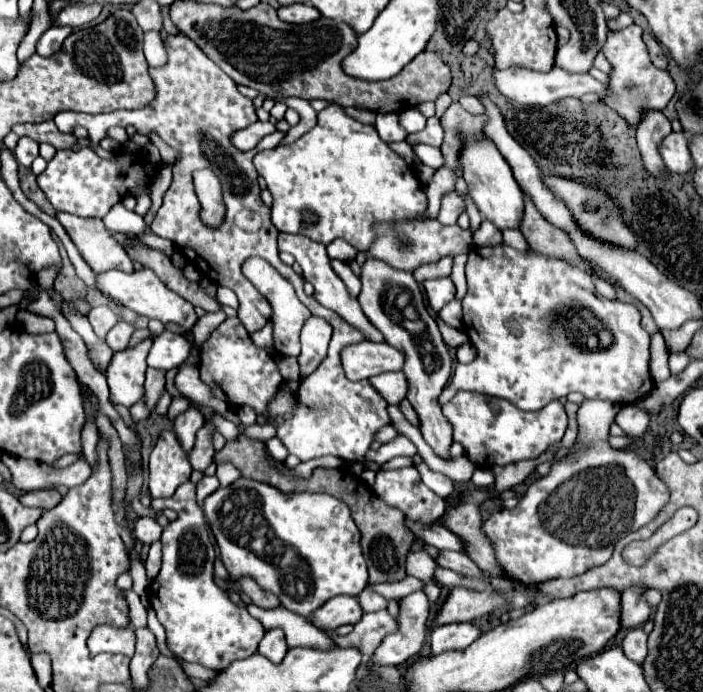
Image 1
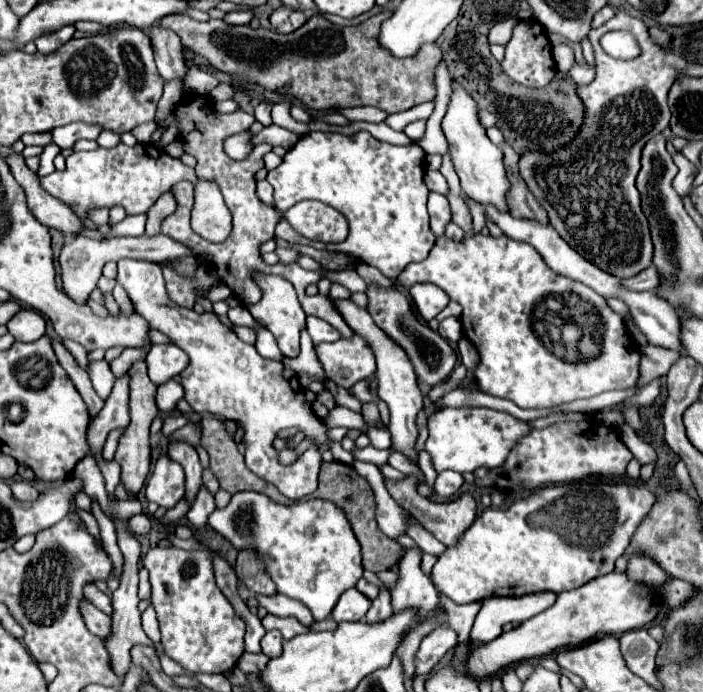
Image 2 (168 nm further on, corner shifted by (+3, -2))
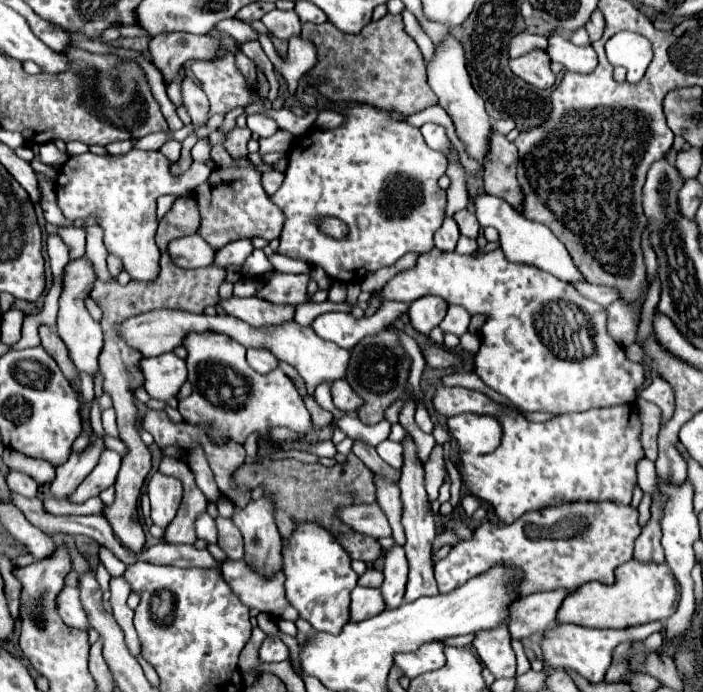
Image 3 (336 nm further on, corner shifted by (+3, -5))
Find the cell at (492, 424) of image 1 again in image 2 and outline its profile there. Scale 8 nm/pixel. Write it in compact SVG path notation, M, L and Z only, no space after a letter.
M444 408L428 418L428 440L426 452L430 452L436 472L476 472L478 468L502 466L516 444L528 436L532 428L506 412L490 408Z

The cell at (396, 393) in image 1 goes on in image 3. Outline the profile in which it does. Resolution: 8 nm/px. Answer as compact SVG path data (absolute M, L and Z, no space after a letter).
M344 379L332 383L332 401L342 411L354 411L360 407L360 397L352 391L352 387L348 387L348 383L344 383Z

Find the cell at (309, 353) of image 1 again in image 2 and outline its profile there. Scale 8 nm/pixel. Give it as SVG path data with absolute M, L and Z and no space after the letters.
M316 316L306 318L306 330L308 330L314 346L318 346L322 342L336 342L340 338L340 334L336 334L336 330L326 320L320 320Z

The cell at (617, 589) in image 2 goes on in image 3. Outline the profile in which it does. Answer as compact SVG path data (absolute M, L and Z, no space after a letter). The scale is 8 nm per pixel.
M630 559L616 567L614 575L616 581L612 585L590 581L584 583L580 591L572 591L558 609L556 621L594 629L628 629L634 625L666 619L674 613L674 603L679 599L679 585L666 563L644 563Z

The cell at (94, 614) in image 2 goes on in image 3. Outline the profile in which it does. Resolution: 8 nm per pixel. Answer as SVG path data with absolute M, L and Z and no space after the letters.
M64 587L56 597L56 609L68 627L84 627L84 631L88 631L90 627L88 627L84 609L78 601L80 601L78 589L76 587Z

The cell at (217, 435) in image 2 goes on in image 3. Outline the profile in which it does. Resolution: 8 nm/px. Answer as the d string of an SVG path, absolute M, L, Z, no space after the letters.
M354 453L346 457L346 463L336 463L334 467L322 467L320 463L302 463L294 457L288 457L284 461L270 461L268 457L266 459L258 457L258 465L246 463L244 467L240 467L240 473L236 475L236 483L240 483L240 487L248 487L250 491L260 483L264 483L264 493L276 499L276 523L282 541L288 541L302 523L318 523L320 527L328 529L334 535L334 539L346 549L350 559L374 563L384 553L384 549L378 545L374 537L366 537L352 531L350 527L344 527L344 523L340 523L332 515L332 511L342 505L376 501L372 471Z

